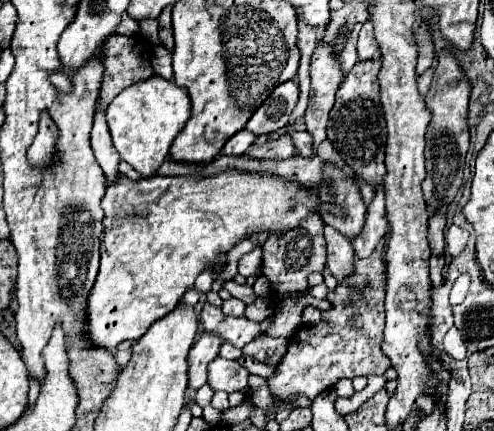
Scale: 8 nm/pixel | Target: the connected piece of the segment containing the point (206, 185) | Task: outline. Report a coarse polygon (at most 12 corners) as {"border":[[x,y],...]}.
{"border":[[228,168],[106,184],[88,338],[112,350],[260,232],[344,214]]}

